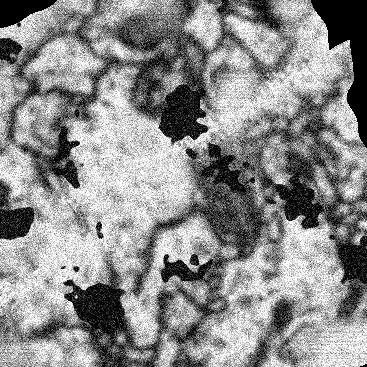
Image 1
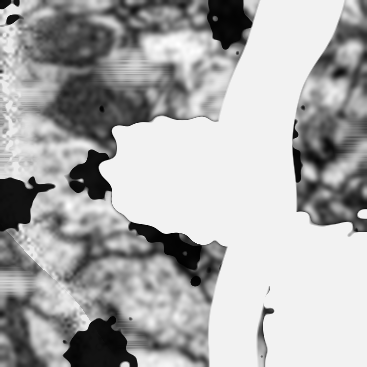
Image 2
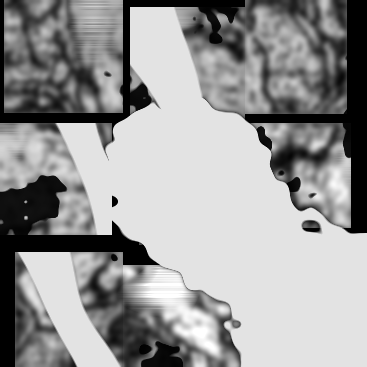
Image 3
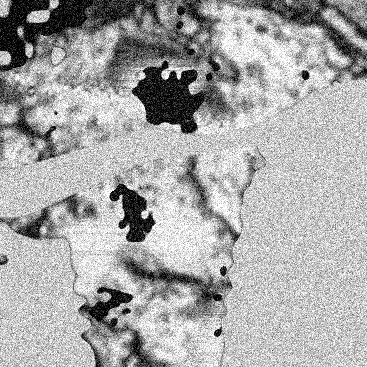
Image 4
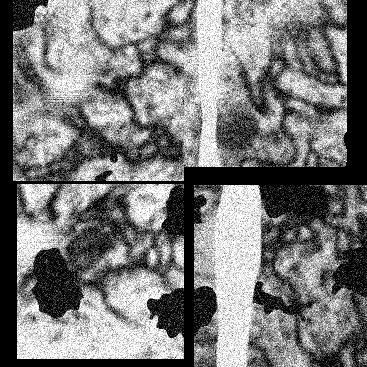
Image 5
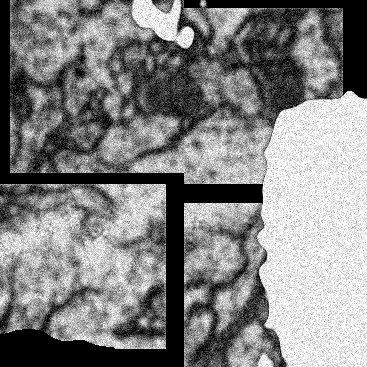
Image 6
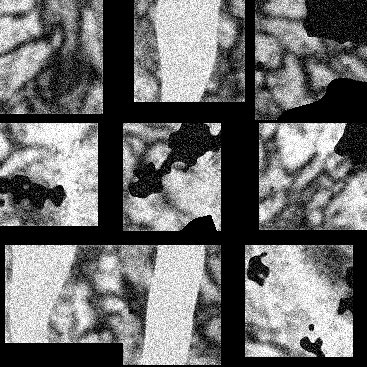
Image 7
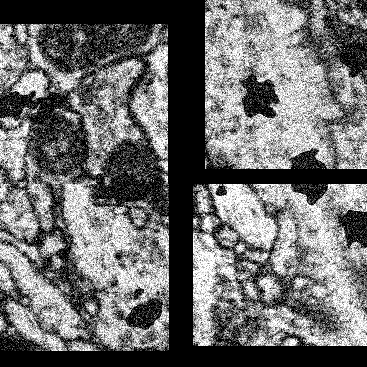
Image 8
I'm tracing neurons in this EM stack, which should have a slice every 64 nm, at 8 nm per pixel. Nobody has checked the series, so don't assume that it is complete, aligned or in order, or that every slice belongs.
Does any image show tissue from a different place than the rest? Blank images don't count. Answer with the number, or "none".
none

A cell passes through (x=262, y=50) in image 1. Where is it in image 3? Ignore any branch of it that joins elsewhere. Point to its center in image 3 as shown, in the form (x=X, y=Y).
(x=80, y=261)

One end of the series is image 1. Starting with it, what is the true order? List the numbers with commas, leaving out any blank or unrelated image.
1, 4, 8, 2, 6, 3, 5, 7

